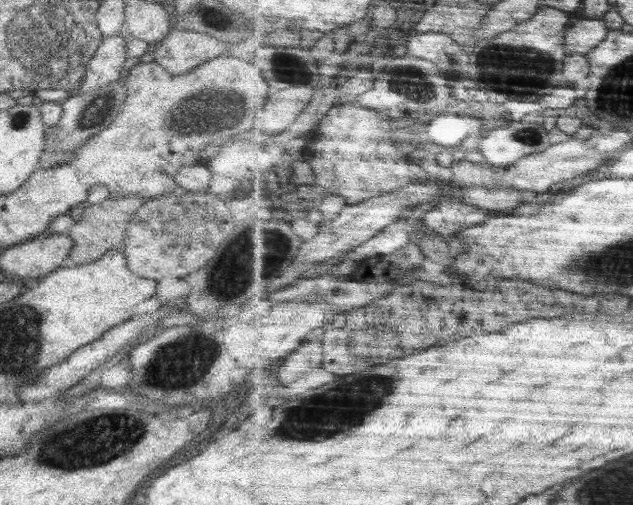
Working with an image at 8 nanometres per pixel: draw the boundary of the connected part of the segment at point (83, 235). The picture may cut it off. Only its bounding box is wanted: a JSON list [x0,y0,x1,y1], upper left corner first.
[67,195,142,265]

